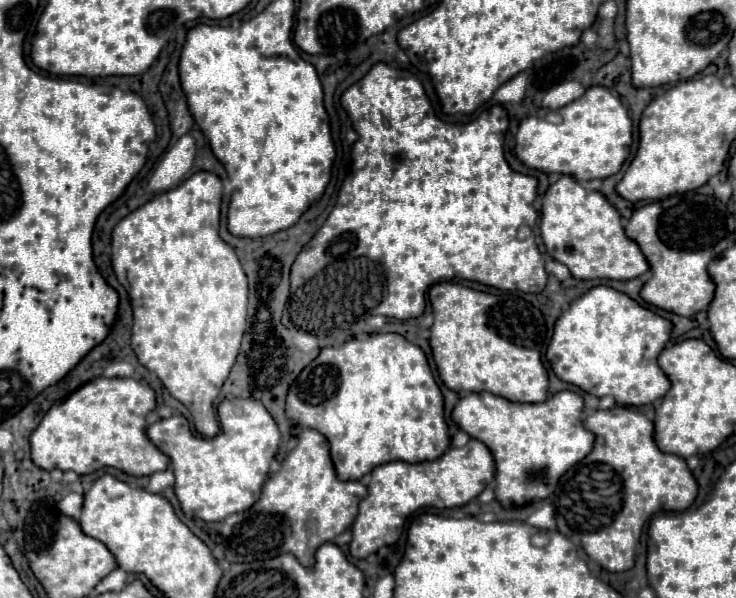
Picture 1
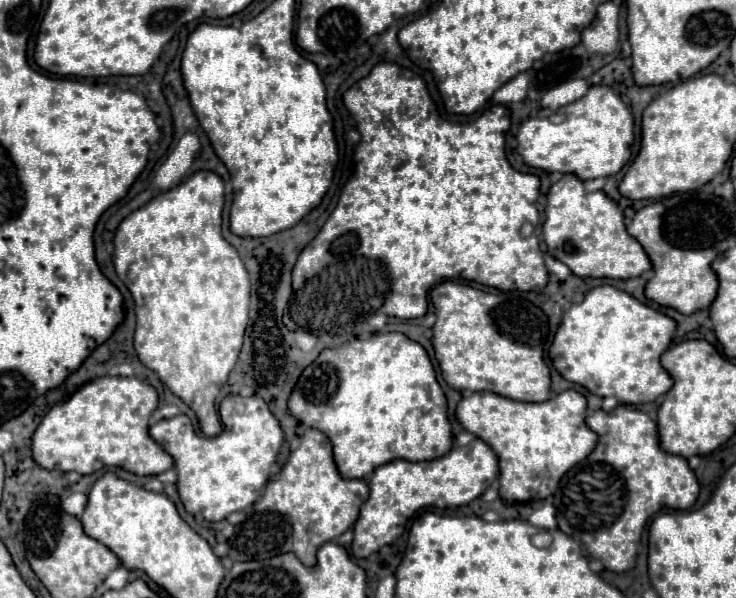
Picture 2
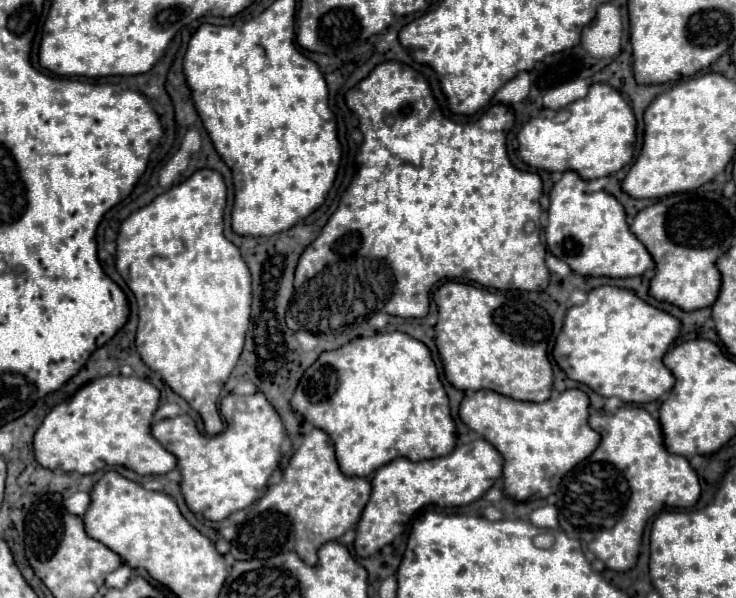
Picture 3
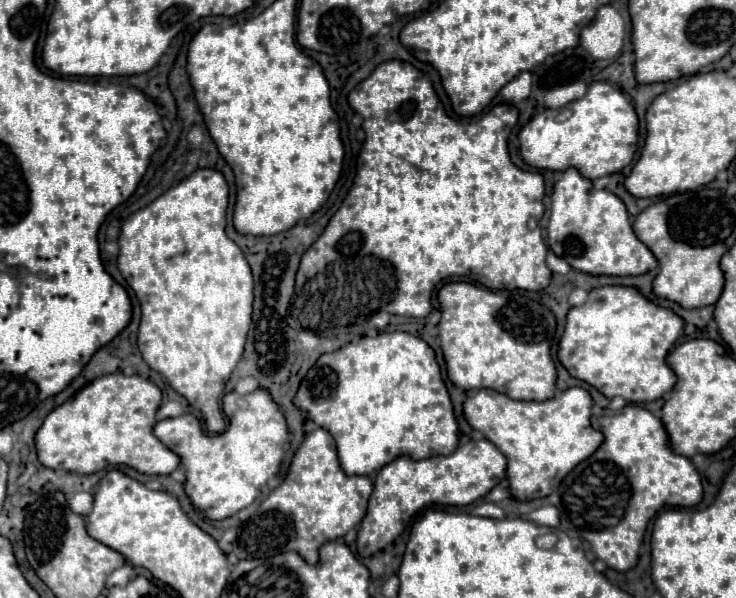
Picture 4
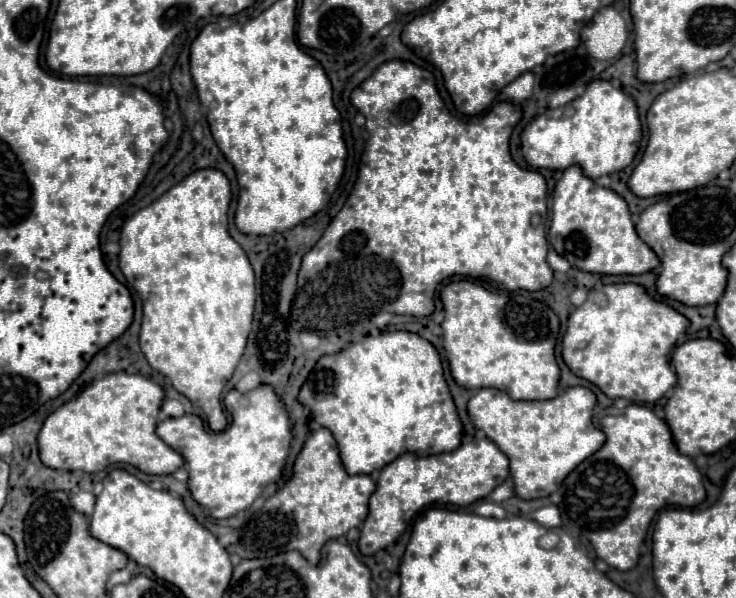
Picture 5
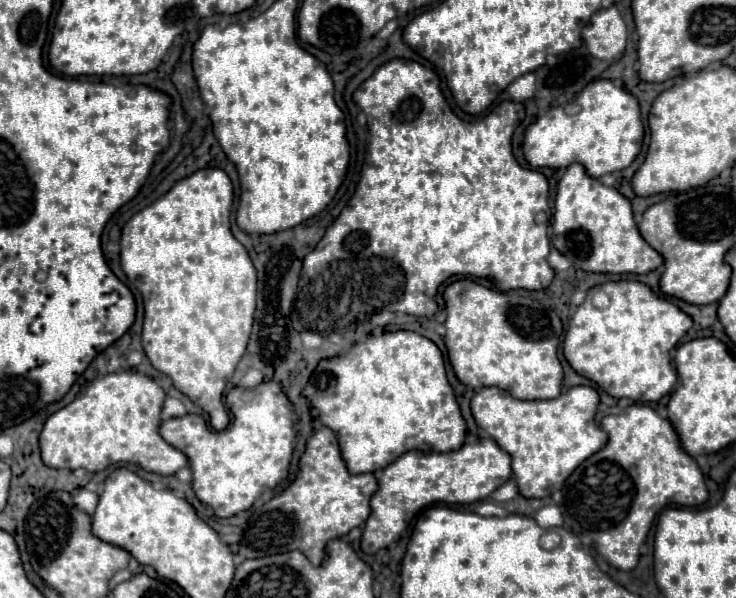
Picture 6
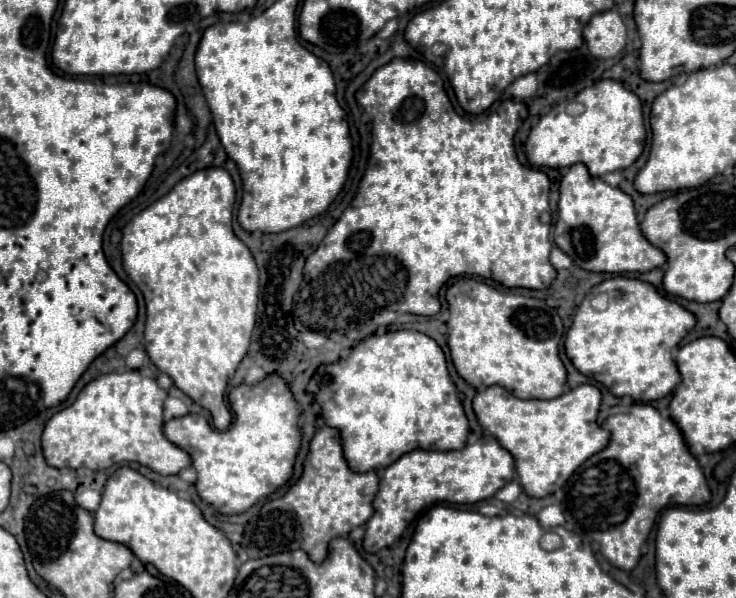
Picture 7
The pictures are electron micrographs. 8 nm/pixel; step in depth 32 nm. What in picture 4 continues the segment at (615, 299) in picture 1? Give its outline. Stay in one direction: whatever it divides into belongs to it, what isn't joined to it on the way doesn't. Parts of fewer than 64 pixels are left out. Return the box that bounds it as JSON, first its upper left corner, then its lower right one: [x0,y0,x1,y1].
[558,286,684,404]

